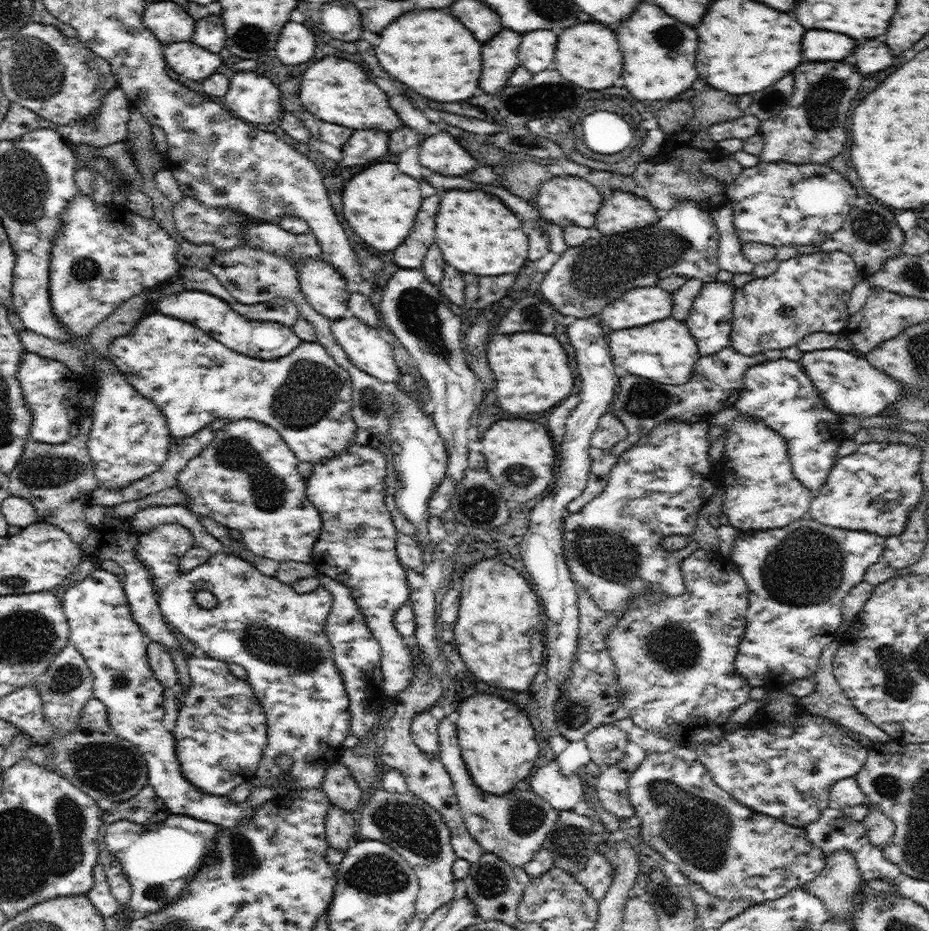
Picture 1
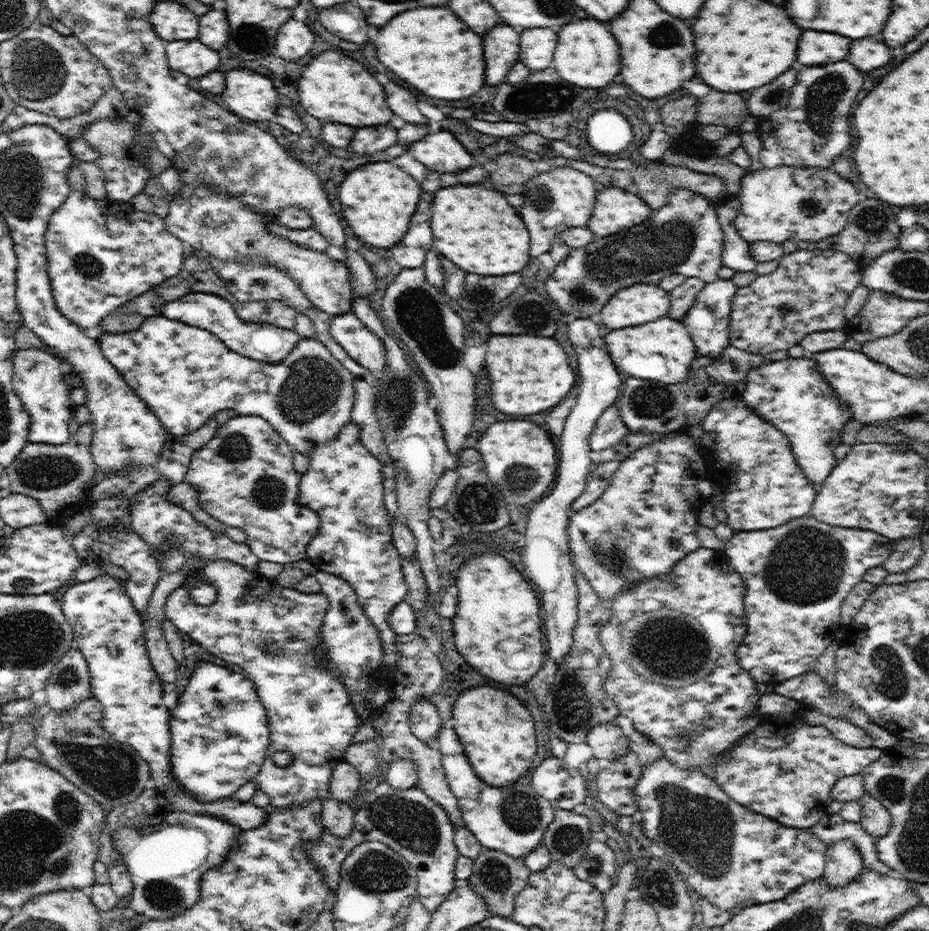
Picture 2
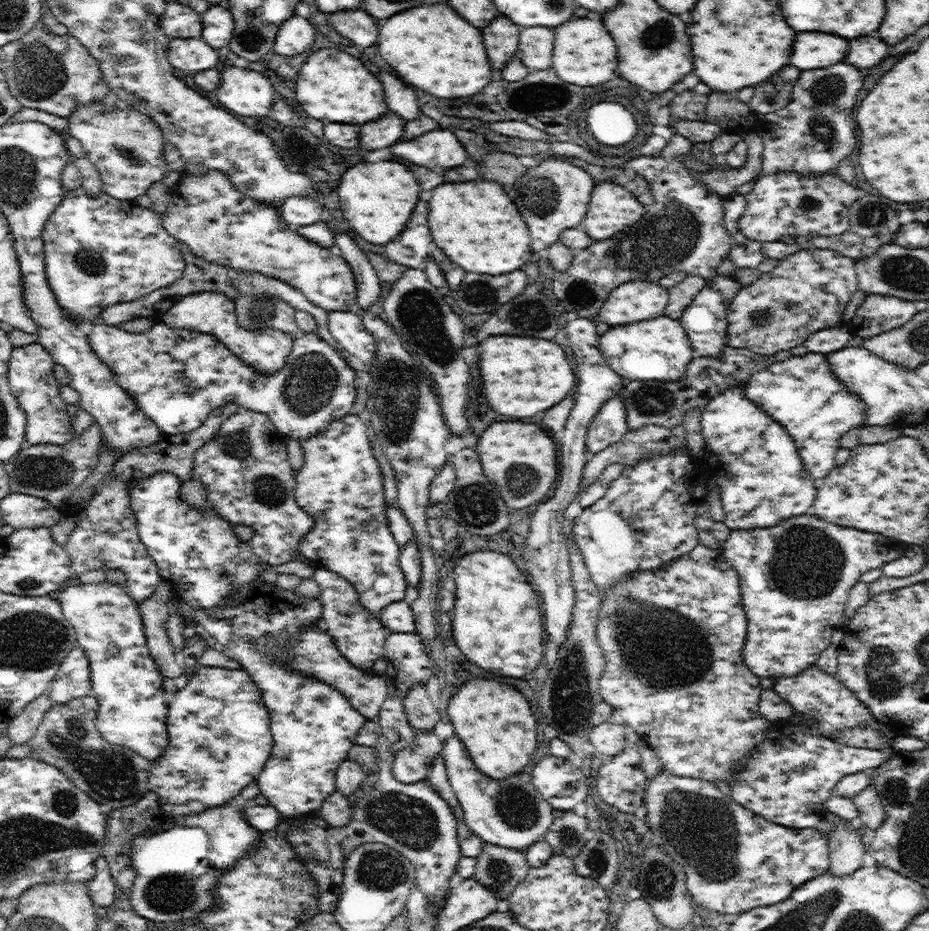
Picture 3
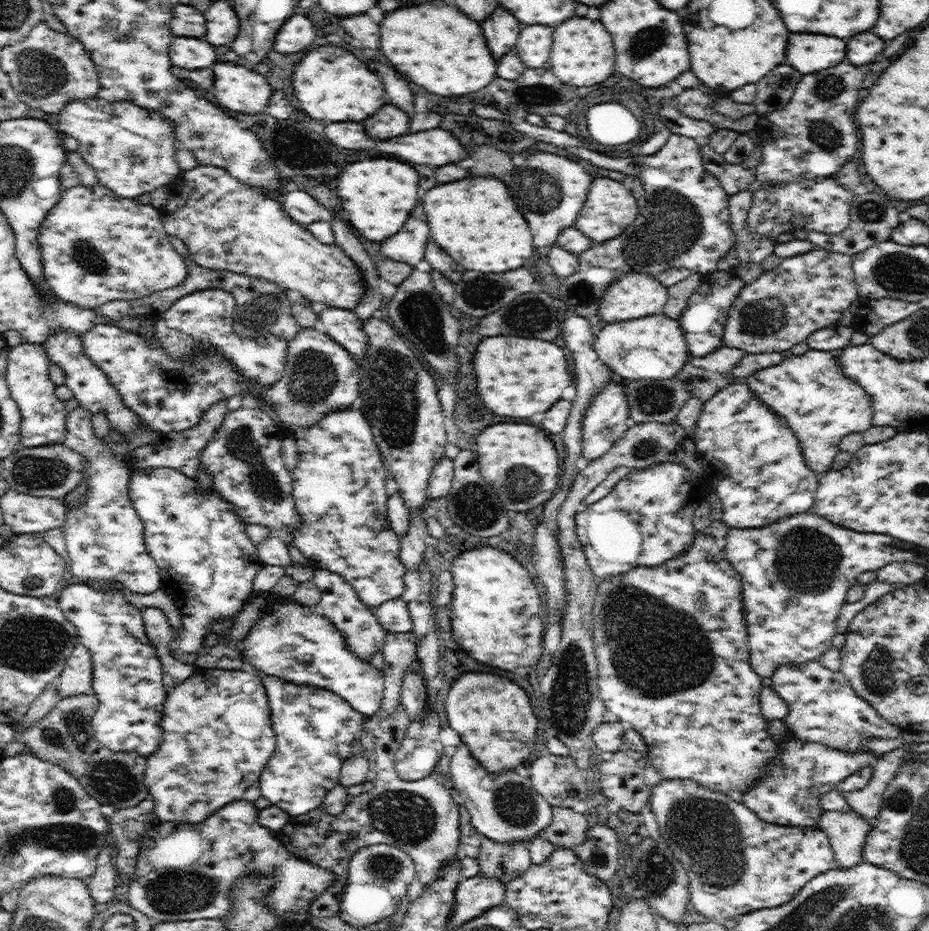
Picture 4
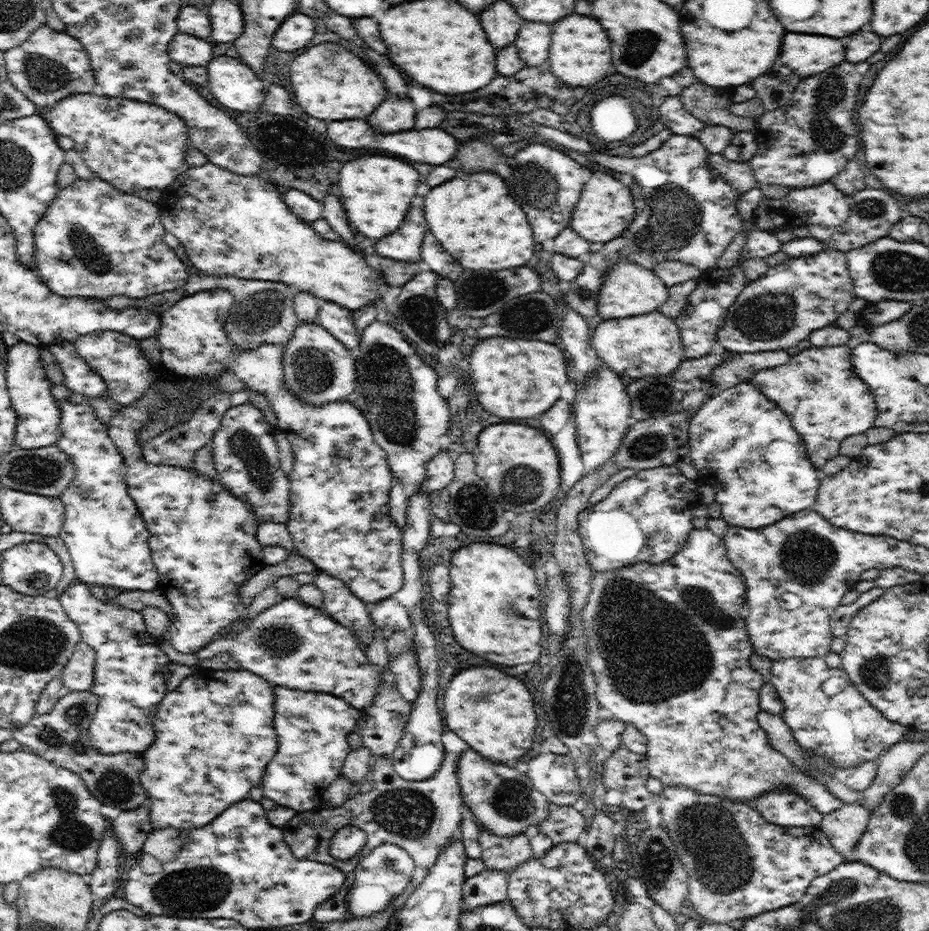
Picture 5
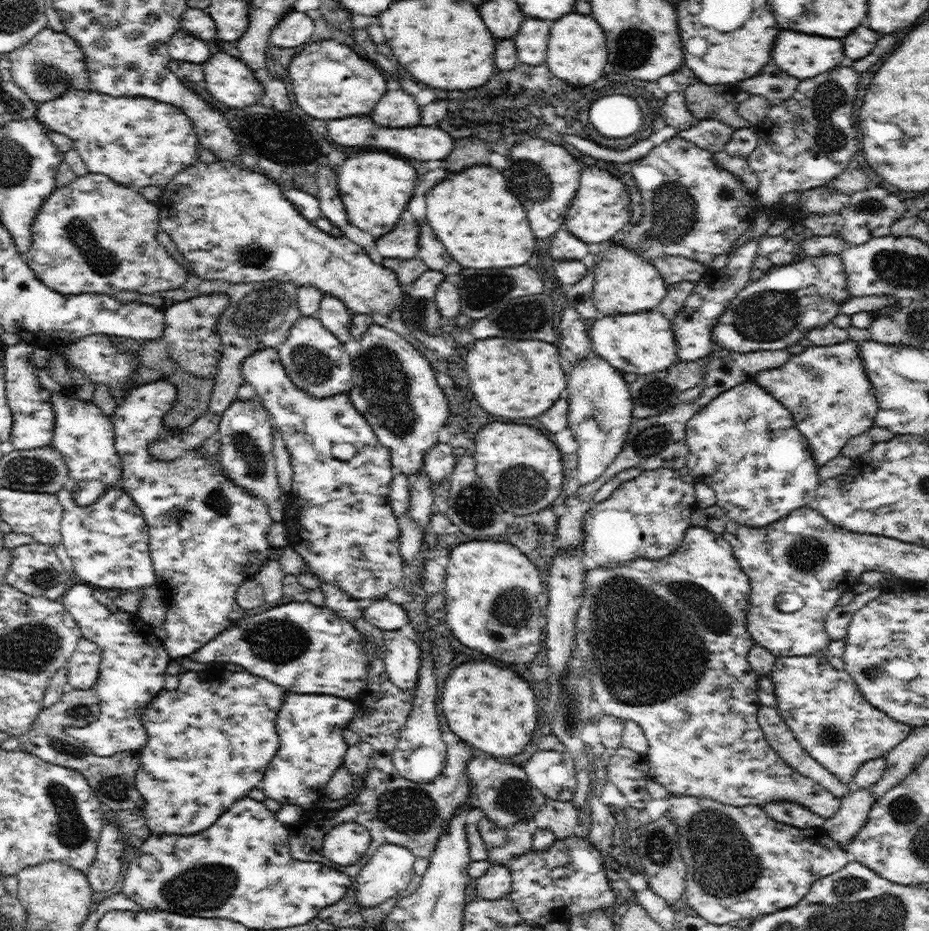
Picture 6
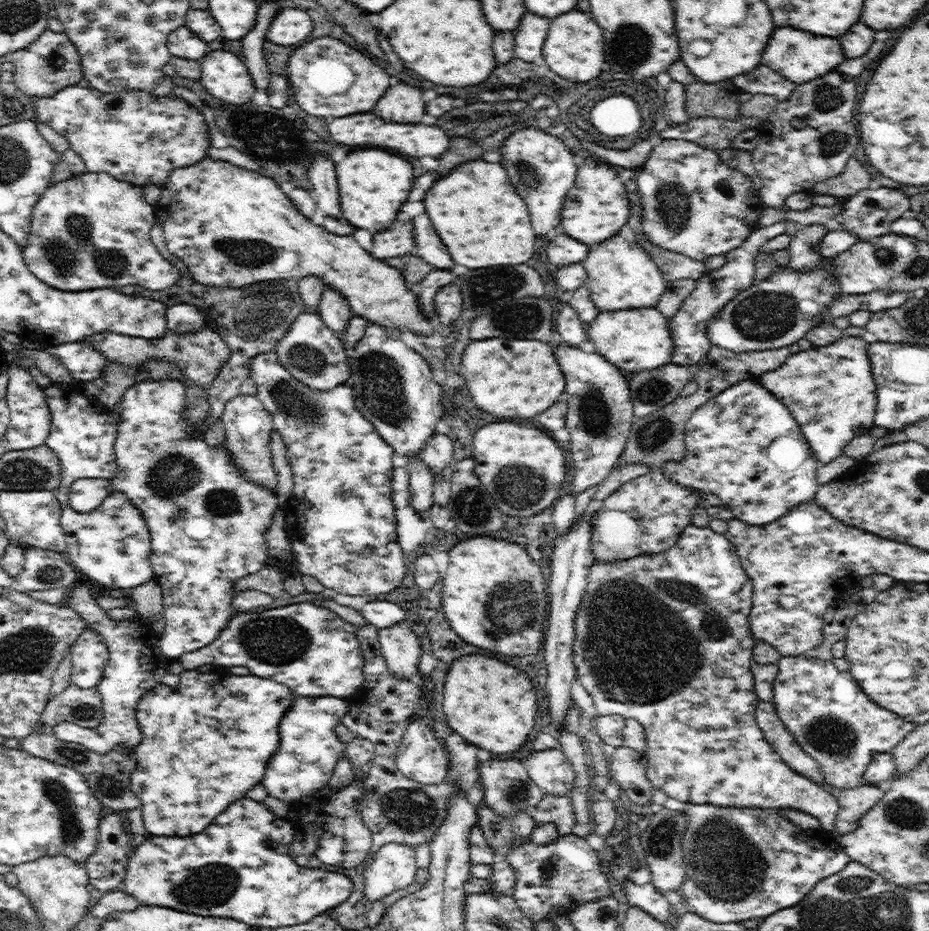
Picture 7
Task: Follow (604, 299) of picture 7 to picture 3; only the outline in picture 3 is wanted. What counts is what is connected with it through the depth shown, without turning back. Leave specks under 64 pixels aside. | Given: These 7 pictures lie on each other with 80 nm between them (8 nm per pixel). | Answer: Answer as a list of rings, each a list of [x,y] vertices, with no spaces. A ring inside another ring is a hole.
[[[631,280],[619,284],[601,306],[600,318],[610,326],[647,321],[664,315],[669,290],[659,282]]]

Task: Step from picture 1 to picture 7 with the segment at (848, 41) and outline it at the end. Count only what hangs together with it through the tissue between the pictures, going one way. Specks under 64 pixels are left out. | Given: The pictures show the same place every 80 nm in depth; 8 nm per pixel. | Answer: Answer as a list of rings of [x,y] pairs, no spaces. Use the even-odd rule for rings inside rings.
[[[790,26],[774,30],[774,34],[768,40],[768,46],[764,50],[764,56],[760,60],[760,64],[766,64],[772,70],[778,70],[778,74],[786,76],[796,85],[824,76],[826,72],[830,72],[840,62],[844,62],[844,54],[842,54],[842,46],[836,38],[820,38],[820,34],[808,34],[804,30],[792,30]]]

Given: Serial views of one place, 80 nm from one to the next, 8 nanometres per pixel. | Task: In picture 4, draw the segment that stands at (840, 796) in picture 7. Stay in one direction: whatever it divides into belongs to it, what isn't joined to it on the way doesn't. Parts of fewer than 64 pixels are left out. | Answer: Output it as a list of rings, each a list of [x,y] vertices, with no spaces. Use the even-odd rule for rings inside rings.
[[[855,810],[824,811],[818,827],[828,835],[835,854],[835,868],[848,870],[864,862],[863,846],[872,823]]]

